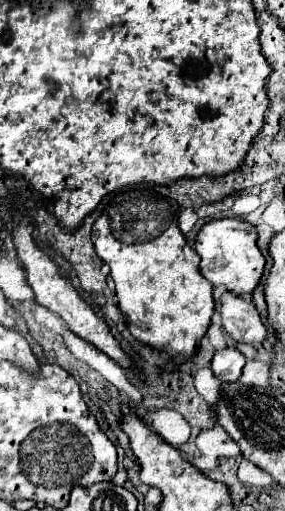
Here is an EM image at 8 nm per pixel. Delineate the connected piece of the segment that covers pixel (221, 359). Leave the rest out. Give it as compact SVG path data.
M222 348L214 352L210 368L222 382L236 382L242 374L244 364L246 358L242 352L238 352L236 348Z

